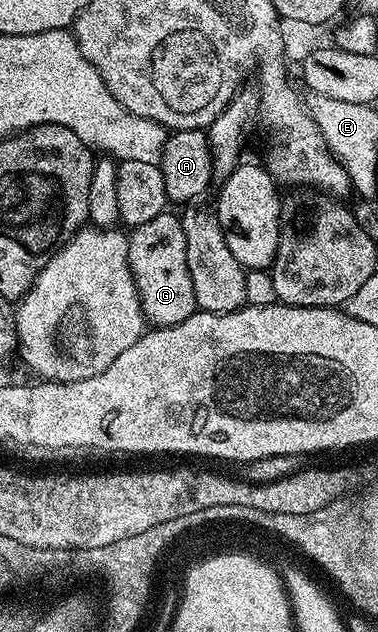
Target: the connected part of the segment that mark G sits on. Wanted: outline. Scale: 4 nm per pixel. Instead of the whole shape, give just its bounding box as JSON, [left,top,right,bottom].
[128,213,197,323]

